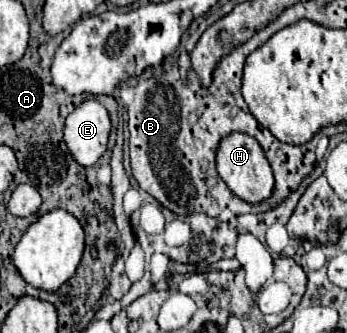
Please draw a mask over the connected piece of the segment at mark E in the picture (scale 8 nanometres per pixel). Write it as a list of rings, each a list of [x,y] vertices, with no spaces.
[[[94,98],[82,100],[66,118],[64,140],[70,154],[82,166],[92,166],[106,152],[110,118],[104,104]]]

